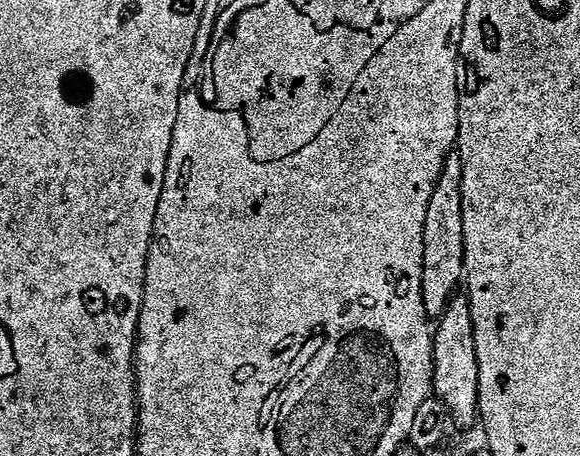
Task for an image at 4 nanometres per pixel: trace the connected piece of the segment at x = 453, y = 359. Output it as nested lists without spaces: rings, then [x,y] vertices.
[[[458,293],[436,320],[433,333],[433,389],[444,403],[450,420],[461,427],[479,419],[479,353],[475,353],[475,321],[471,317],[468,294]]]

